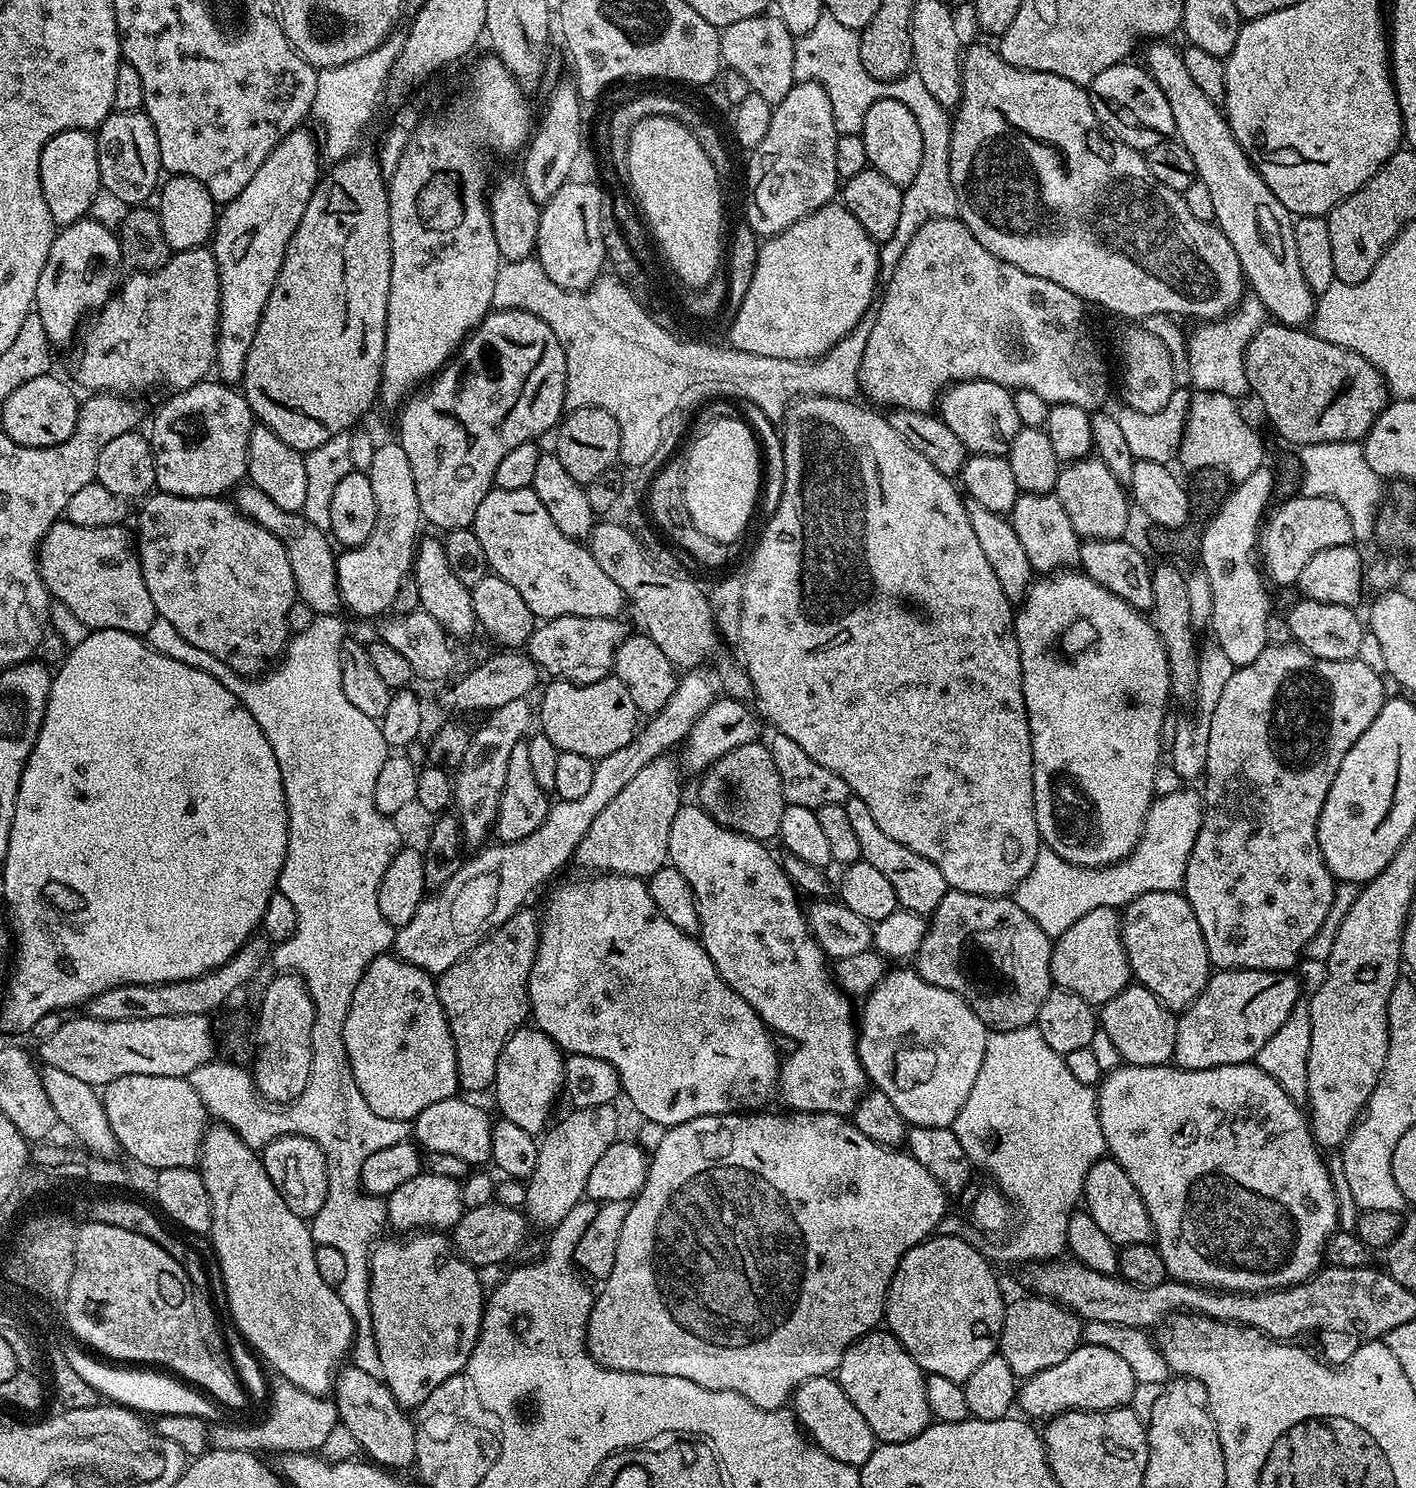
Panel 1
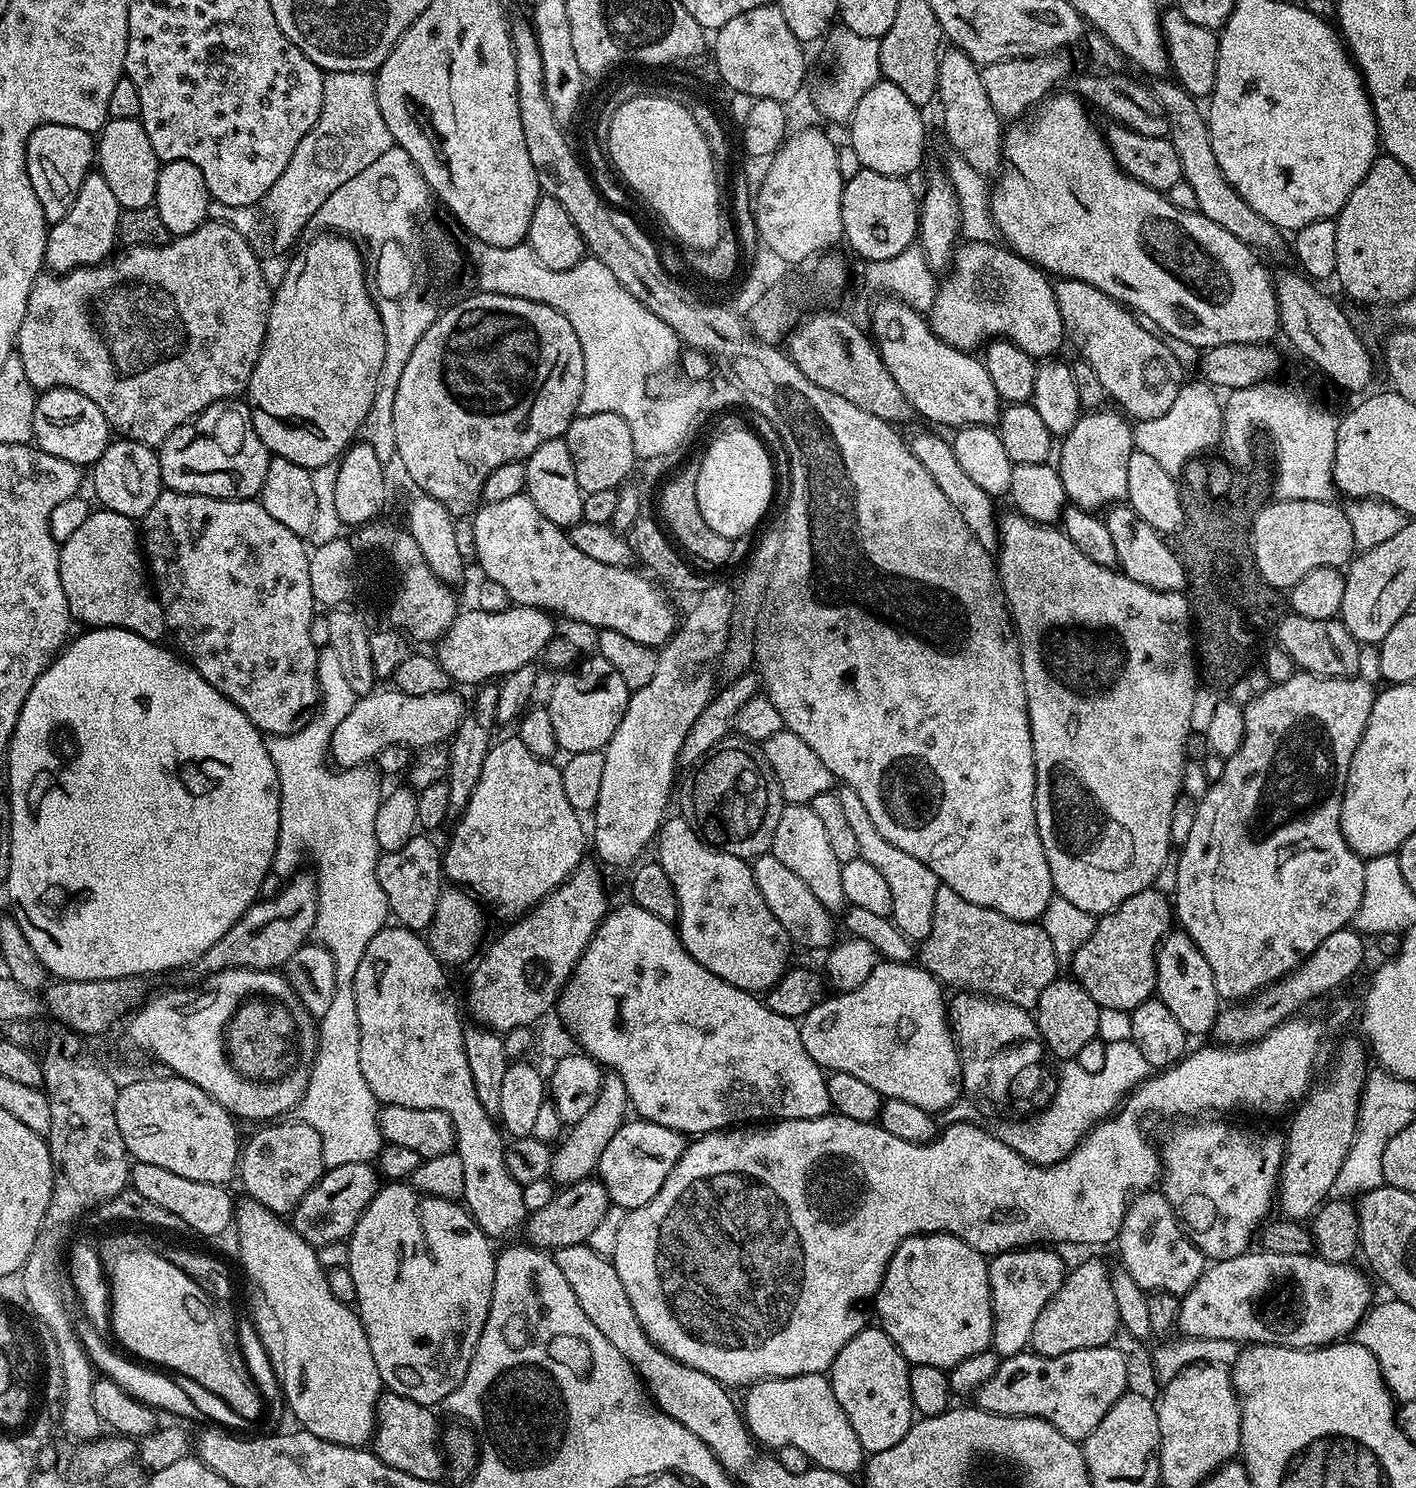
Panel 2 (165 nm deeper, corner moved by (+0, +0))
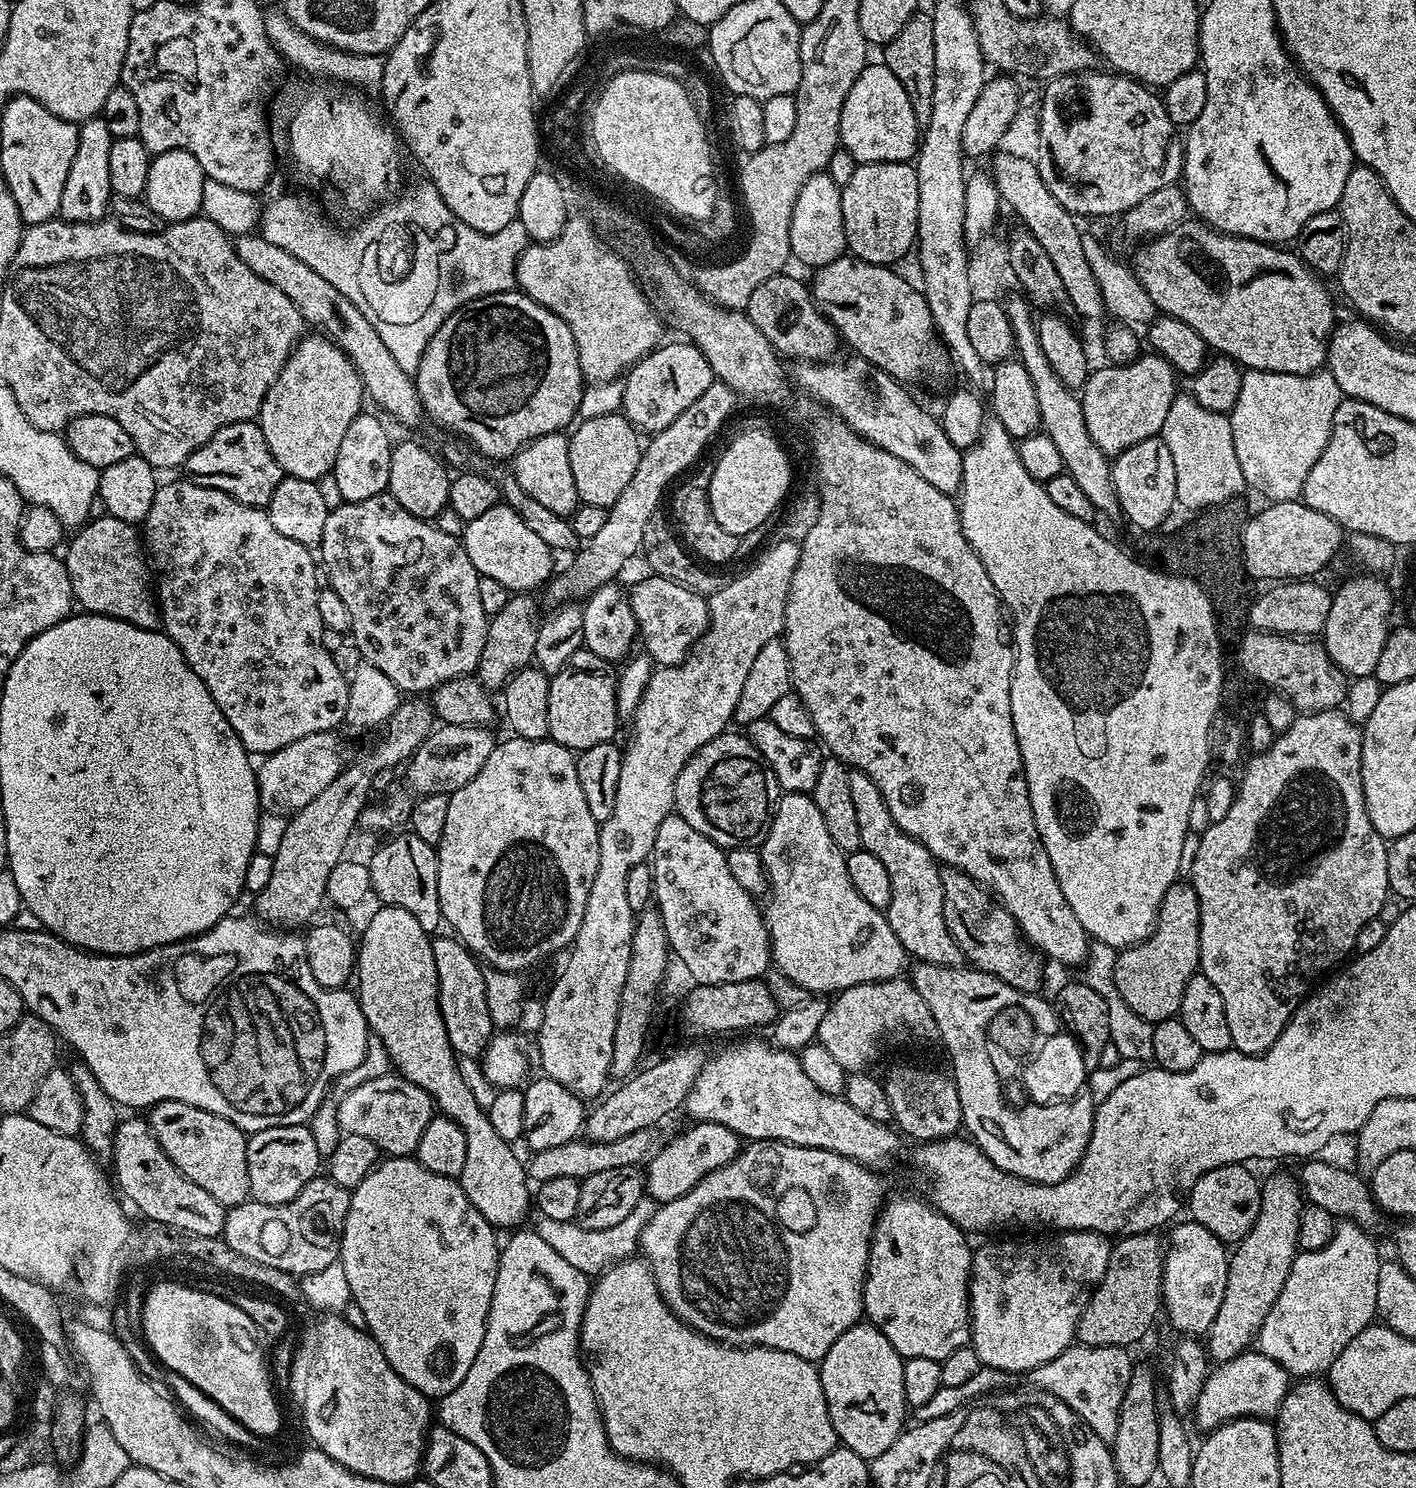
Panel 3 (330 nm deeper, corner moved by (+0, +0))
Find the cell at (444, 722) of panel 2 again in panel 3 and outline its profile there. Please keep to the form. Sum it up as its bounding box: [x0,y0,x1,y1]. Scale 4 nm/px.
[256,731,346,810]

